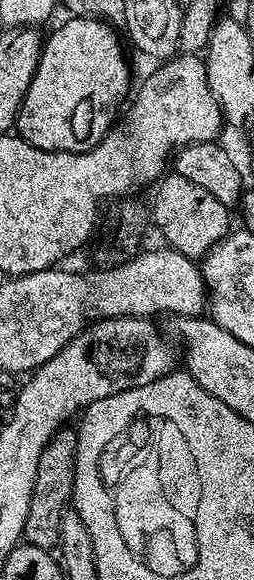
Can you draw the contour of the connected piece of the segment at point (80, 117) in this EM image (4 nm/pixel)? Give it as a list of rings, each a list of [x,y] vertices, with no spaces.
[[[70,16],[67,19],[63,26],[58,26],[51,34],[45,35],[38,67],[18,112],[16,130],[24,141],[41,150],[79,154],[97,146],[115,125],[114,117],[117,116],[118,109],[120,114],[131,93],[130,66],[126,63],[125,52],[122,51],[123,39],[120,34],[118,39],[118,34],[114,31],[117,29],[111,23],[104,22],[101,18]]]

